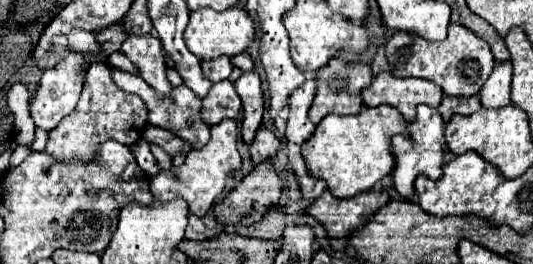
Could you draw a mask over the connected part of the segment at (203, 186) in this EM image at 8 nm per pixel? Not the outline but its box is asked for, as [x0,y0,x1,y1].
[150,118,242,218]

